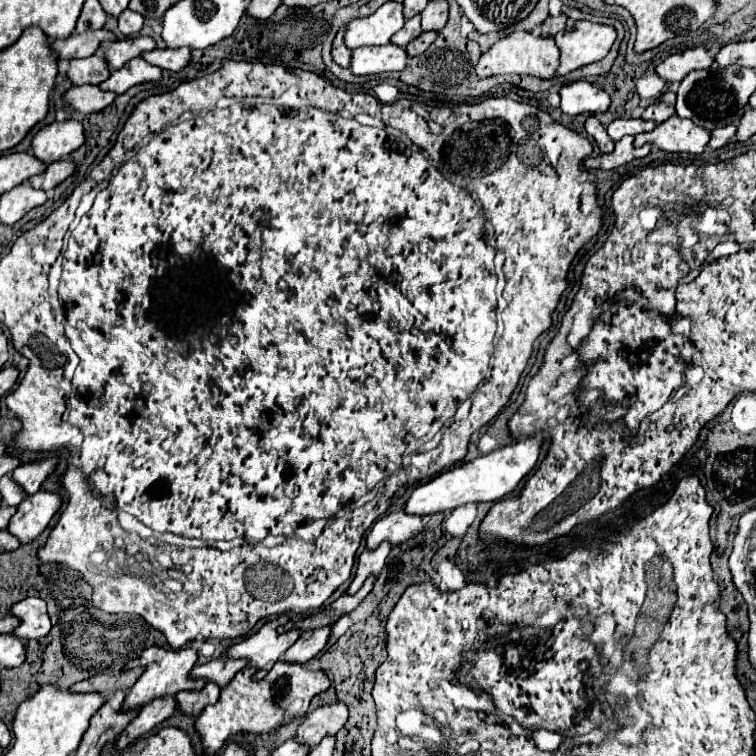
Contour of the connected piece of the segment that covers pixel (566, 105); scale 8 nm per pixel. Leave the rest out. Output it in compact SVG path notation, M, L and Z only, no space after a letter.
M585 80L561 86L559 96L561 96L561 110L569 116L579 116L585 112L589 114L607 112L611 104L611 98L603 88L589 84Z

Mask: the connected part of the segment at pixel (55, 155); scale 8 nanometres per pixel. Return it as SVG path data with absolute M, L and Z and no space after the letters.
M65 120L65 122L53 122L39 130L33 138L33 154L45 162L57 162L63 156L69 156L85 142L83 126L77 120Z

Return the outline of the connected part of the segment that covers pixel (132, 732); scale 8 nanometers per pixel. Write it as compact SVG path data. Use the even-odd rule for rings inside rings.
M157 698L157 702L149 702L149 706L143 706L137 718L121 732L117 740L117 748L127 748L133 740L143 736L145 732L151 732L155 726L159 726L163 720L173 716L177 710L177 700L173 698Z

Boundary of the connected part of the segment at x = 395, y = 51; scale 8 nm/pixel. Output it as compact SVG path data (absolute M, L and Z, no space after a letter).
M395 44L385 46L365 46L357 48L351 54L351 72L355 76L383 74L383 72L401 72L409 62L409 56L403 48Z

